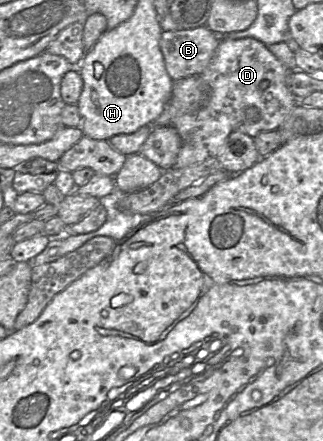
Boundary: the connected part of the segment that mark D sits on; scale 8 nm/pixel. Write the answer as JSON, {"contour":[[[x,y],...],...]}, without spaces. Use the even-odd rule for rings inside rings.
{"contour":[[[221,37],[214,57],[200,74],[209,86],[206,105],[193,114],[176,118],[172,124],[181,138],[181,149],[173,168],[185,168],[218,156],[233,131],[254,138],[260,132],[277,130],[299,101],[286,85],[289,72],[261,41]],[[250,106],[260,111],[260,118],[256,121],[245,116],[245,110]]]}

